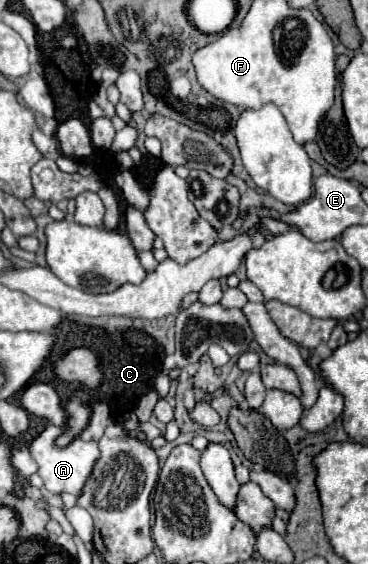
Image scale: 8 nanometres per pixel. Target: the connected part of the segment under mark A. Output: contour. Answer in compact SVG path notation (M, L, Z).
M48 425L36 439L30 441L28 445L28 451L32 455L32 459L36 461L38 465L38 475L42 477L44 481L44 487L52 493L72 493L72 495L78 495L80 489L82 489L82 483L88 479L96 459L98 459L98 445L96 441L82 441L80 437L74 437L70 441L70 445L66 447L56 447L54 441L64 433L62 427L56 427L56 425Z

